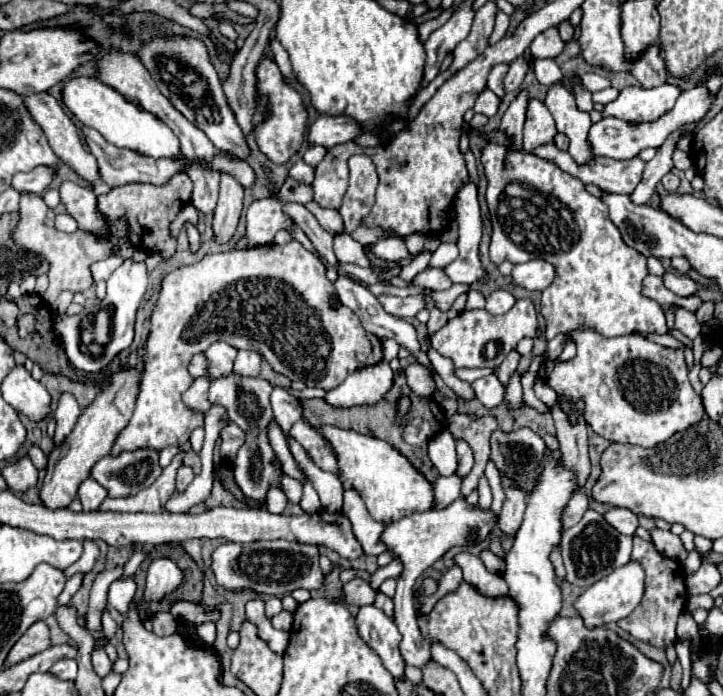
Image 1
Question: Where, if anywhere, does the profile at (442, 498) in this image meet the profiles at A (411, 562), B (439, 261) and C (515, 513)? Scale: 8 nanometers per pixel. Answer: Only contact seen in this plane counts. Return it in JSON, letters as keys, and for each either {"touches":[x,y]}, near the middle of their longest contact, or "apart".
{"A":{"touches":[449,505]},"B":"apart","C":"apart"}

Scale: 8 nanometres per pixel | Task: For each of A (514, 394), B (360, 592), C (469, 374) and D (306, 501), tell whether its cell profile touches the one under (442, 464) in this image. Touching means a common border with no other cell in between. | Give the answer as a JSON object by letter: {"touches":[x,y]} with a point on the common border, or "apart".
{"A":"apart","B":"apart","C":"apart","D":"apart"}

